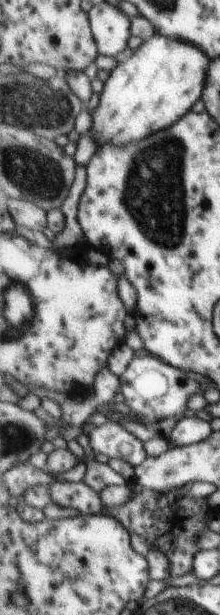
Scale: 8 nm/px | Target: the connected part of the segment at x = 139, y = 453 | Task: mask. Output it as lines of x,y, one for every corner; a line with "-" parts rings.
116,419
95,428
89,434
91,446
97,454
127,461
135,469
149,460
145,443
128,432

